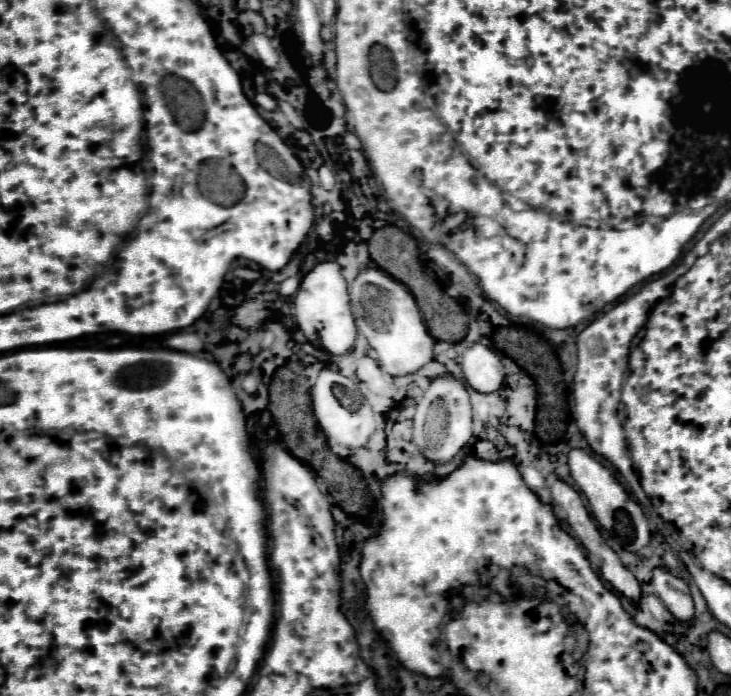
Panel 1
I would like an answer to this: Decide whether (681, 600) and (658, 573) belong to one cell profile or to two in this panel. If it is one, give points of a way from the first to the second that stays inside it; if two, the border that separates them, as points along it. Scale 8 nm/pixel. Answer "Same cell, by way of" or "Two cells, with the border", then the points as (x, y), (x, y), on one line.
Same cell, by way of (667, 596)

